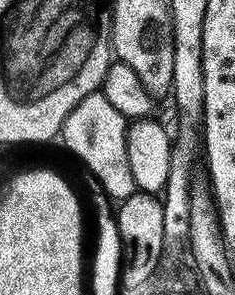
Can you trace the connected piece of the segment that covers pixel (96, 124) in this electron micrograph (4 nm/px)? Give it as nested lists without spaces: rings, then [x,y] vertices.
[[[101,90],[93,91],[64,121],[60,139],[66,142],[66,147],[98,178],[103,192],[111,200],[121,201],[133,195],[136,188],[132,181],[132,169],[128,169],[128,149],[126,148],[126,129],[128,120],[121,115],[104,97]]]

